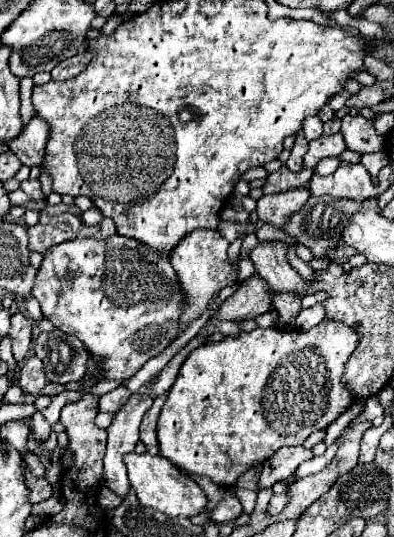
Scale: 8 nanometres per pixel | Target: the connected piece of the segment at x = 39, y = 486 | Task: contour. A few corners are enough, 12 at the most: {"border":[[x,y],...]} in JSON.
{"border":[[27,470],[31,502],[39,504],[51,498],[53,488],[47,480],[35,478]]}

